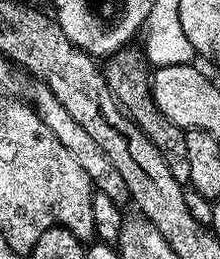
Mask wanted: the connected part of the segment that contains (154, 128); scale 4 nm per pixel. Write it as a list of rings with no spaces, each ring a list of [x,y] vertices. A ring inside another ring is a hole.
[[[119,50],[104,60],[103,70],[107,85],[113,91],[117,102],[139,125],[139,129],[143,129],[143,133],[147,133],[147,137],[151,137],[151,145],[155,145],[155,149],[159,149],[159,153],[163,153],[163,161],[167,161],[167,169],[171,169],[175,181],[179,181],[182,185],[188,184],[191,168],[187,157],[186,130],[172,123],[159,109],[159,105],[155,105],[150,64],[140,50],[129,50]]]

